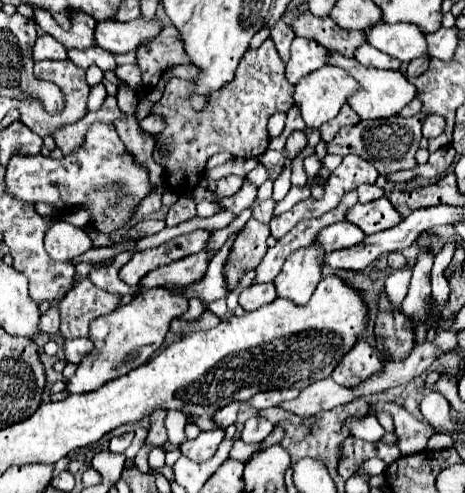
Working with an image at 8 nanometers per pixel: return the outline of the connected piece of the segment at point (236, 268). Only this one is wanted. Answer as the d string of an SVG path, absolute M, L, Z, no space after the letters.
M256 218L248 220L246 226L238 232L228 264L224 268L228 290L232 290L242 278L242 270L254 270L258 262L264 258L268 246L266 240L270 236L270 226L258 222Z

